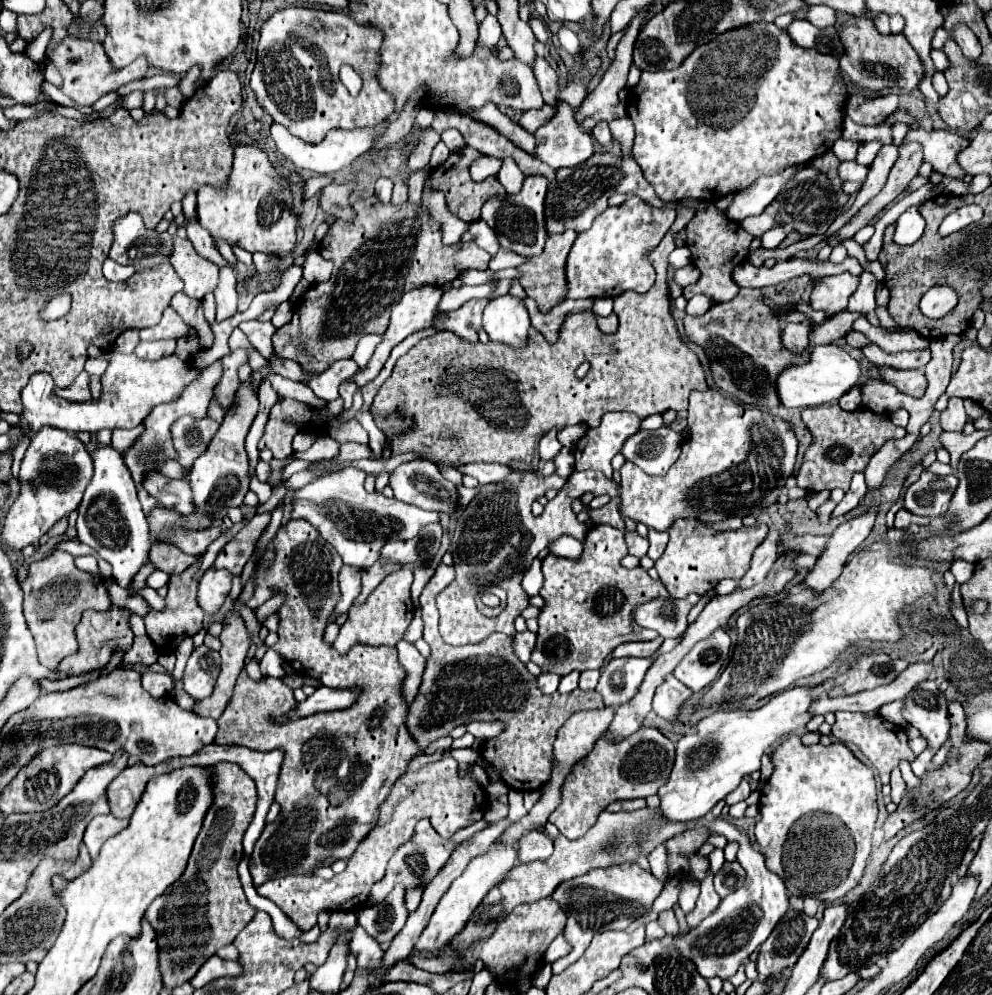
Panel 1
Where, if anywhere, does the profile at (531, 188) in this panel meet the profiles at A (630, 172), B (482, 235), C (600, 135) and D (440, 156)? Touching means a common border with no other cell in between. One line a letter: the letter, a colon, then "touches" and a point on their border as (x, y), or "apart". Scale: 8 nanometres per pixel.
A: touches (544, 210)
B: touches (492, 229)
C: apart
D: apart

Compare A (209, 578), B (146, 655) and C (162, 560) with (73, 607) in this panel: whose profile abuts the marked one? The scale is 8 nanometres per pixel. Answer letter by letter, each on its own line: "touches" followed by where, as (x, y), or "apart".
A: apart
B: apart
C: apart

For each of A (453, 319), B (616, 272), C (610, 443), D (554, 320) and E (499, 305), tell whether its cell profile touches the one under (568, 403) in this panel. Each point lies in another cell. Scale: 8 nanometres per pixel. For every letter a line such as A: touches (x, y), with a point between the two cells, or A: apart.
A: touches (458, 337)
B: touches (650, 262)
C: touches (615, 411)
D: touches (545, 338)
E: touches (512, 345)

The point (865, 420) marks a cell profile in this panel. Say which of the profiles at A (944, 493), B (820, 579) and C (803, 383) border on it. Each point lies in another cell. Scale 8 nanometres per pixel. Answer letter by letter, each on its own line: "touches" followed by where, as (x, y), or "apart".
A: apart
B: apart
C: touches (819, 404)

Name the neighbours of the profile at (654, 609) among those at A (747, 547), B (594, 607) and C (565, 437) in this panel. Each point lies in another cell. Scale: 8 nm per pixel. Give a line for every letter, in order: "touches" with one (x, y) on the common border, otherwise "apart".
A: touches (686, 596)
B: touches (642, 604)
C: apart

